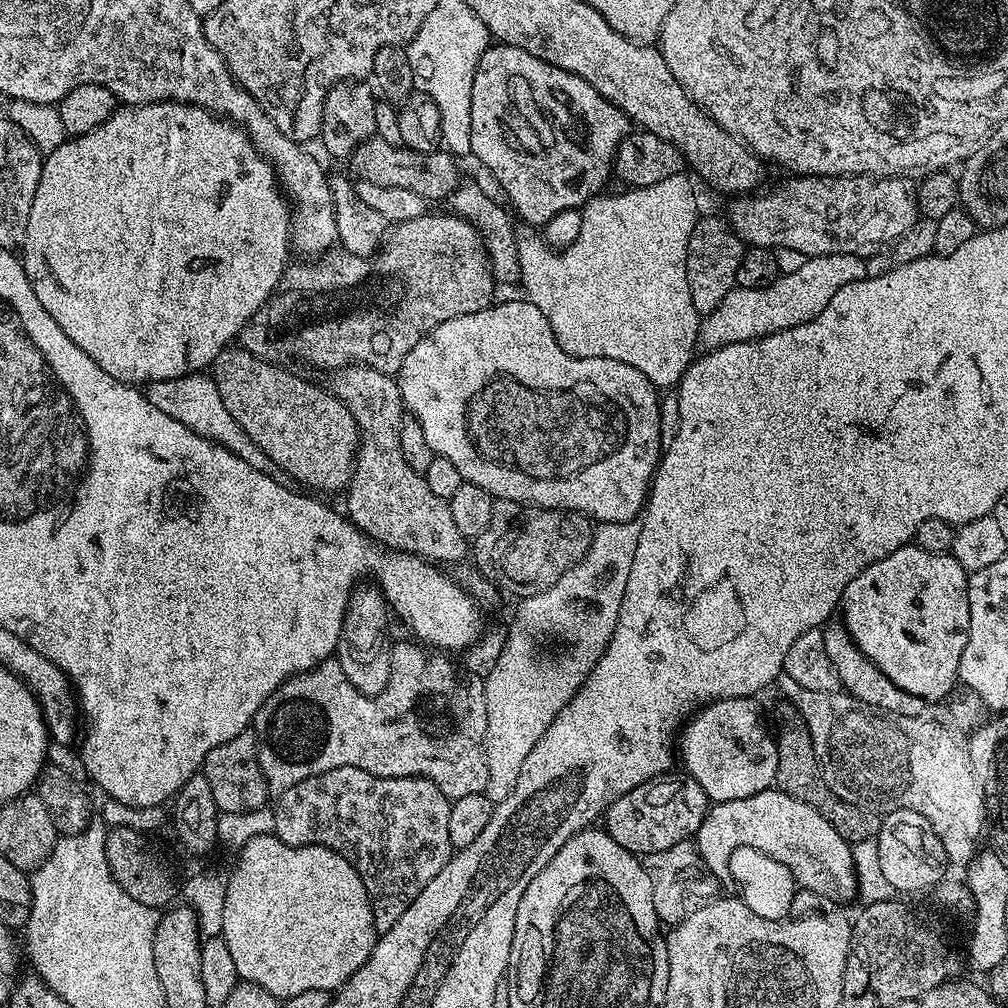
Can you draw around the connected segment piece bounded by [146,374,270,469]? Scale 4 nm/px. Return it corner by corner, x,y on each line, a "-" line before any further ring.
193,374
182,378
149,380
146,385
146,395
157,410
162,410
162,414
174,418
174,422
182,422
182,426
194,430
194,434
213,440
215,444
220,444
226,450
238,454
238,458
250,462
250,466
262,469
269,467
269,459
260,452
258,446
243,432
242,426
226,410
218,386
215,385
211,375

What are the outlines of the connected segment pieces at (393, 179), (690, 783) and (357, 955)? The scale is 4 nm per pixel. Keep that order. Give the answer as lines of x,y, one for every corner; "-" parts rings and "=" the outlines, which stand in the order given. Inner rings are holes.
379,138
362,142
352,151
350,165
356,171
356,180
375,182
377,186
398,186
402,190
414,190
414,194
422,194
429,202
447,201
452,191
462,183
457,157
451,152
437,150
435,152
419,152
400,144
391,144
=
665,774
648,780
642,786
634,786
630,794
622,794
602,817
606,835
614,838
633,857
643,858
658,854
658,850
670,850
678,842
692,840
702,826
710,807
706,790
698,786
694,777
687,774
=
274,834
250,838
250,840
239,849
238,854
240,854
240,857
238,857
236,860
236,869
234,869
233,872
229,874
228,878
226,877
226,883
224,885
225,906
223,907
222,928
220,935
224,937
226,946
230,950
230,958
234,958
234,966
238,970
240,980
250,984
257,984
258,986
262,986
262,990
268,990
270,994
274,994
281,1001
289,1000
290,997
292,997
294,994
303,994
304,991
310,990
311,988
314,990
326,990
327,992
339,990
340,987
342,987
343,984
347,982
347,980
349,980
350,977
352,977
358,971
358,969
362,967
363,964
365,964
365,962
367,962
367,960
370,958
370,954
374,950
374,946
376,945
376,941
378,939
378,933
376,927
374,926
372,903
366,894
366,886
362,886
362,878
358,878
358,870
354,870
354,866
350,862
346,862
346,858
342,858
342,854
338,854
326,846
318,846
317,844
311,844
310,846
286,846
286,842
282,842

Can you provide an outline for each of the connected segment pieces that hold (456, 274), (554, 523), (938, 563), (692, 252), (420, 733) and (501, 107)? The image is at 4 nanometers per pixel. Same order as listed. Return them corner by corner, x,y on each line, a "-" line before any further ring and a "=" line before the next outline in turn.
426,214
422,218
410,218
410,222
395,225
387,233
384,243
373,256
355,256
343,250
329,250
322,256
309,259
307,262
300,262
304,264
289,263
288,267
284,269
278,286
270,294
270,298
266,298
263,306
240,331
239,347
256,358
268,360
272,364
297,360
300,364
309,364
312,368
328,368
327,370
347,368
349,364
365,364
379,372
399,373
402,362
406,362
406,354
410,354
410,350
414,350
414,346
418,346
418,342
422,342
422,338
426,338
426,334
430,334
430,330
434,330
442,322
450,322
450,318
458,318
462,314
474,314
478,310
491,308
494,303
492,295
498,291
496,277
492,275
492,263
488,261
488,252
484,248
484,243
476,227
463,220
461,216
432,215
=
496,500
494,514
490,518
490,526
482,530
482,534
474,537
470,548
471,559
476,559
479,575
488,577
497,589
509,592
515,598
542,594
542,590
550,590
570,566
574,566
590,550
593,521
581,512
563,512
560,508
534,508
527,504
519,504
513,500
=
909,542
894,550
886,558
866,566
842,594
838,605
850,638
906,694
914,694
925,702
951,697
952,683
957,683
962,662
962,650
966,650
966,638
970,634
970,602
968,601
969,573
949,553
930,554
930,550
917,548
=
704,215
697,219
688,243
686,274
690,282
692,305
701,317
708,316
710,310
714,310
714,306
718,306
718,302
722,302
722,298
726,298
726,294
737,287
736,275
745,251
744,241
733,232
727,219
=
416,642
411,643
393,643
390,682
386,686
386,690
382,690
382,694
377,696
363,696
361,692
354,690
354,686
350,686
346,674
342,674
340,661
335,658
329,658
323,660
318,667
310,669
309,672
290,677
285,684
278,686
278,690
274,690
274,694
270,694
270,698
266,698
266,702
262,702
262,706
256,711
256,716
252,720
251,727
256,733
256,741
260,744
258,746
258,762
262,766
262,774
266,778
268,791
273,797
281,796
283,792
290,790
290,786
298,786
298,782
302,782
306,778
314,778
314,774
326,774
326,770
338,770
338,766
358,766
358,770
366,770
370,774
378,774
382,778
421,776
430,782
434,782
434,786
438,786
438,790
442,790
442,794
446,794
446,798
450,802
458,798
466,798
466,794
478,794
484,791
486,774
488,773
486,770
486,758
484,757
484,739
486,738
484,681
481,677
471,675
460,668
459,672
444,657
447,655
441,654
436,650
429,650
=
493,43
482,54
480,65
476,67
474,74
474,90
470,92
470,146
472,147
472,156
480,159
488,167
488,172
494,179
500,183
502,191
508,195
507,203
514,209
515,215
525,220
528,224
542,226
554,218
554,214
562,214
562,210
571,208
583,209
588,201
593,200
595,196
601,195
605,191
604,183
611,177
614,172
616,162
616,151
620,148
620,143
630,131
630,121
628,115
618,106
614,106
590,82
578,78
573,72
562,70
550,62
542,62
542,58
534,58
534,54
526,54
526,50
518,50
509,44

